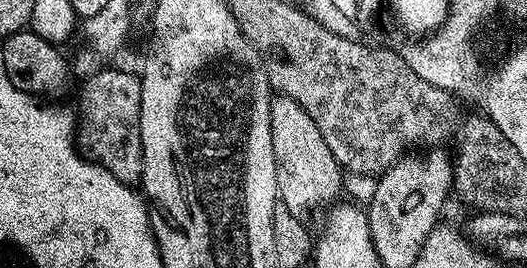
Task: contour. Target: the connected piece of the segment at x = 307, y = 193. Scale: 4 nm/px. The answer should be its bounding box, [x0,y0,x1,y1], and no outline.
[271,95,342,222]

